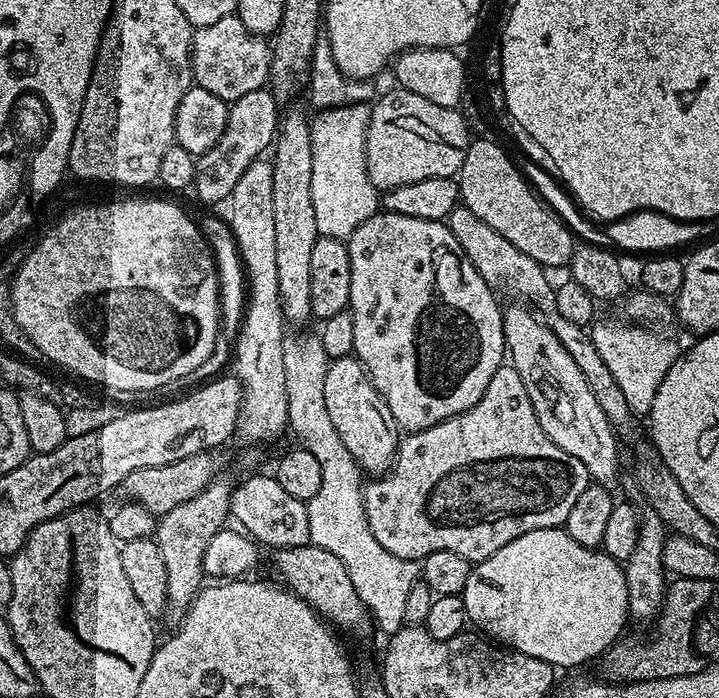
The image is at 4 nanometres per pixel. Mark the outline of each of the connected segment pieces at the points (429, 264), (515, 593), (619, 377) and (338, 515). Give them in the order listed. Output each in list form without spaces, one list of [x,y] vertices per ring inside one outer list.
[[[380,210],[362,222],[346,243],[350,256],[348,308],[354,322],[352,350],[390,406],[397,425],[408,434],[421,432],[474,407],[506,360],[504,314],[497,293],[474,270],[474,262],[466,258],[447,223]]]
[[[563,527],[530,530],[514,538],[514,542],[506,542],[502,550],[473,567],[462,595],[469,621],[473,625],[476,623],[485,637],[557,669],[572,668],[575,664],[603,656],[621,635],[616,625],[616,608],[624,610],[628,607],[623,567],[603,550],[574,542]]]
[[[597,319],[591,325],[590,333],[599,357],[606,362],[607,369],[618,382],[623,397],[630,404],[630,410],[638,417],[644,418],[651,413],[654,397],[658,395],[658,386],[662,386],[662,378],[666,378],[666,370],[674,366],[682,348],[670,337],[659,336],[651,327],[620,320]]]
[[[285,335],[282,362],[286,362],[288,428],[300,439],[297,440],[299,447],[310,450],[310,454],[318,458],[322,470],[318,494],[306,501],[312,518],[310,542],[322,550],[330,550],[330,554],[346,566],[346,574],[350,574],[358,598],[368,609],[371,623],[377,624],[384,634],[396,632],[405,627],[406,598],[421,575],[421,565],[398,558],[398,554],[390,554],[390,550],[378,546],[378,538],[374,538],[374,530],[370,530],[364,509],[364,484],[360,480],[362,470],[350,450],[342,446],[342,438],[338,438],[338,430],[334,430],[334,422],[330,422],[330,413],[326,411],[326,393],[322,386],[330,361],[322,350],[319,335]]]

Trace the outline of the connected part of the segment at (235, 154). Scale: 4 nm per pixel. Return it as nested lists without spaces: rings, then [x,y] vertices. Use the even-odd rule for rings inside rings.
[[[267,87],[250,90],[250,94],[231,101],[222,138],[218,138],[218,142],[214,142],[214,146],[210,146],[206,154],[196,157],[192,188],[202,203],[216,204],[219,200],[227,201],[246,168],[255,160],[261,159],[273,147],[282,115],[281,109],[276,107],[278,101]]]

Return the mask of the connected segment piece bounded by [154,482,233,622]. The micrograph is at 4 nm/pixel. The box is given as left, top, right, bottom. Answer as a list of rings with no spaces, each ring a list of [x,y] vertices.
[[[220,483],[207,484],[200,494],[190,498],[188,502],[182,502],[182,506],[174,506],[174,510],[170,510],[155,521],[154,539],[158,551],[166,561],[166,594],[168,595],[166,616],[169,616],[173,622],[183,620],[184,613],[188,611],[193,598],[198,595],[205,583],[202,558],[206,554],[206,546],[210,538],[214,538],[214,534],[218,534],[218,530],[229,523],[233,485]]]

